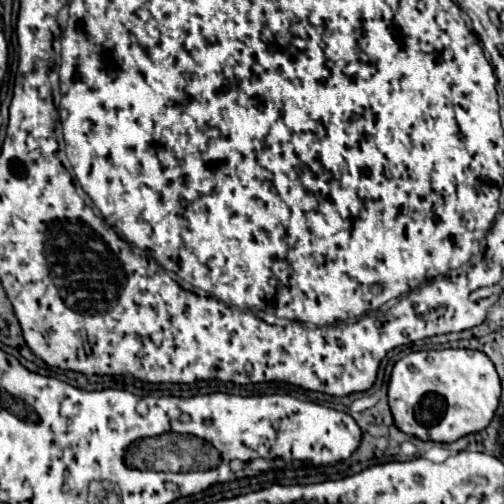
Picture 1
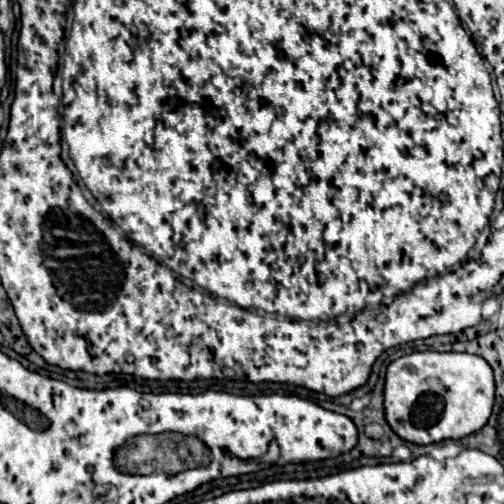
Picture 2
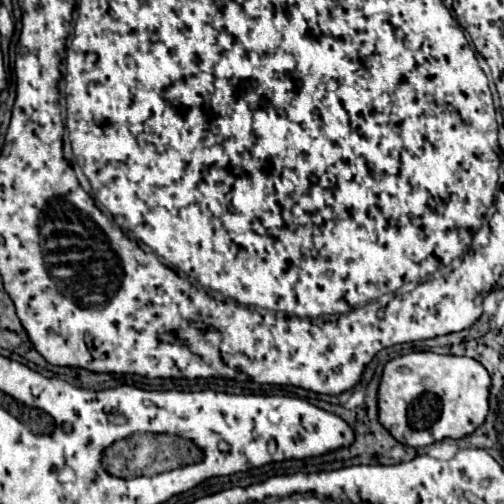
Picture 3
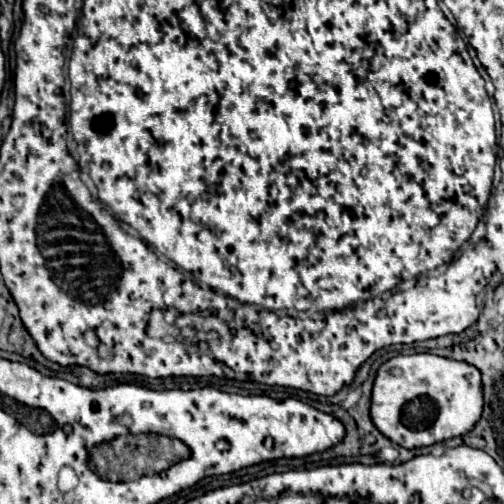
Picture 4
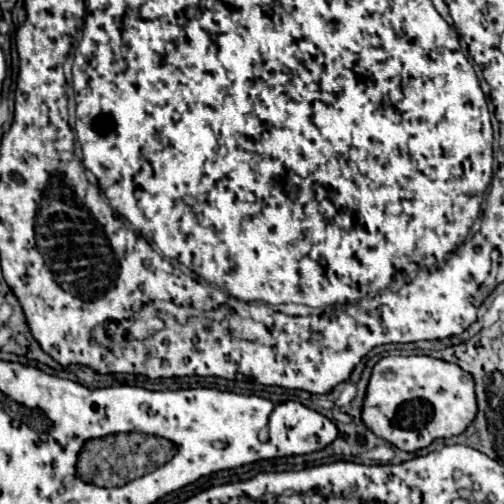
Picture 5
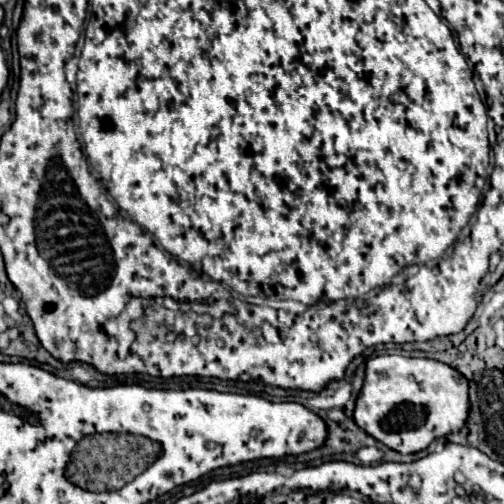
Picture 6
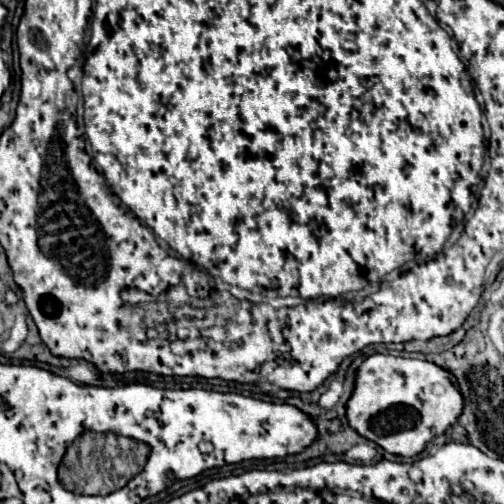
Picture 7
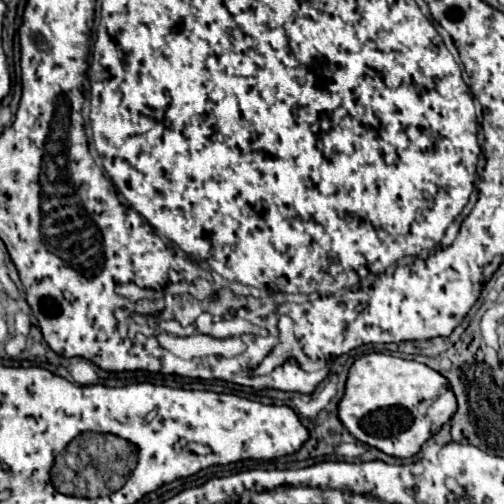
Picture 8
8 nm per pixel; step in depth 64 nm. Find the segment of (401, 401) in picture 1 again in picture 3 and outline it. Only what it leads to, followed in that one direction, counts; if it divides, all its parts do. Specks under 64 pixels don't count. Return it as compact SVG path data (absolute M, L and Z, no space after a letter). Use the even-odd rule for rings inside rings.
M412 352L384 366L378 390L378 418L384 428L408 446L428 446L444 438L464 438L484 424L488 414L490 374L468 356Z

